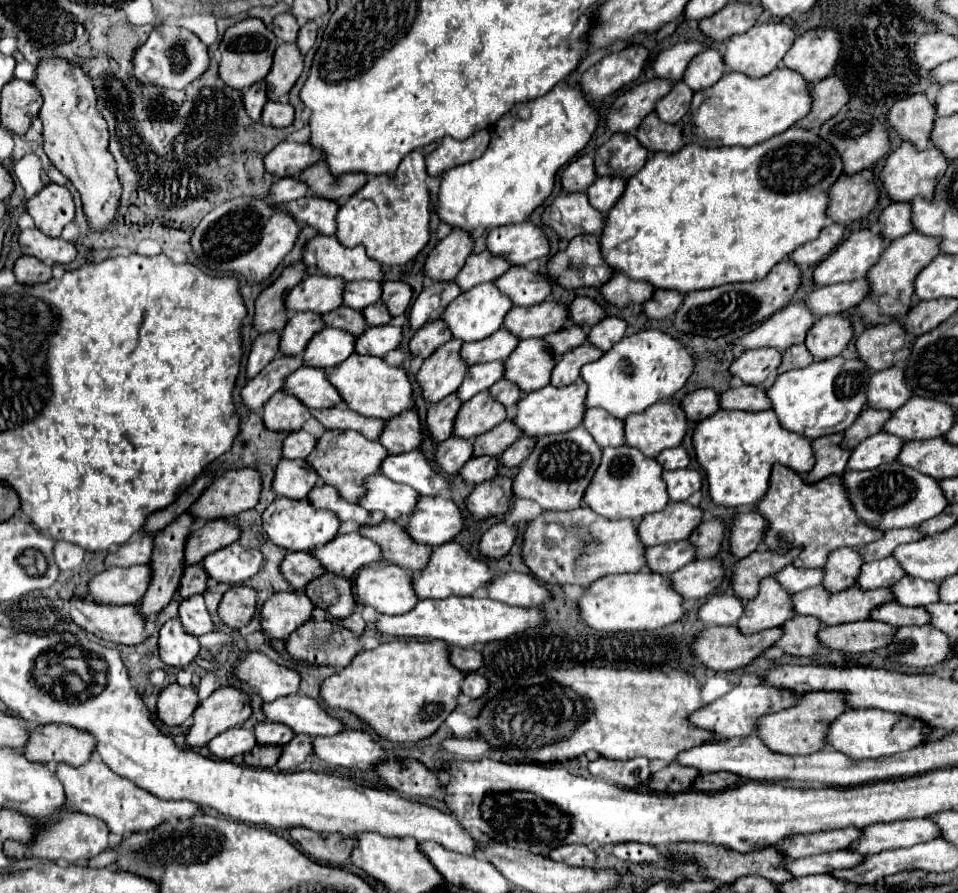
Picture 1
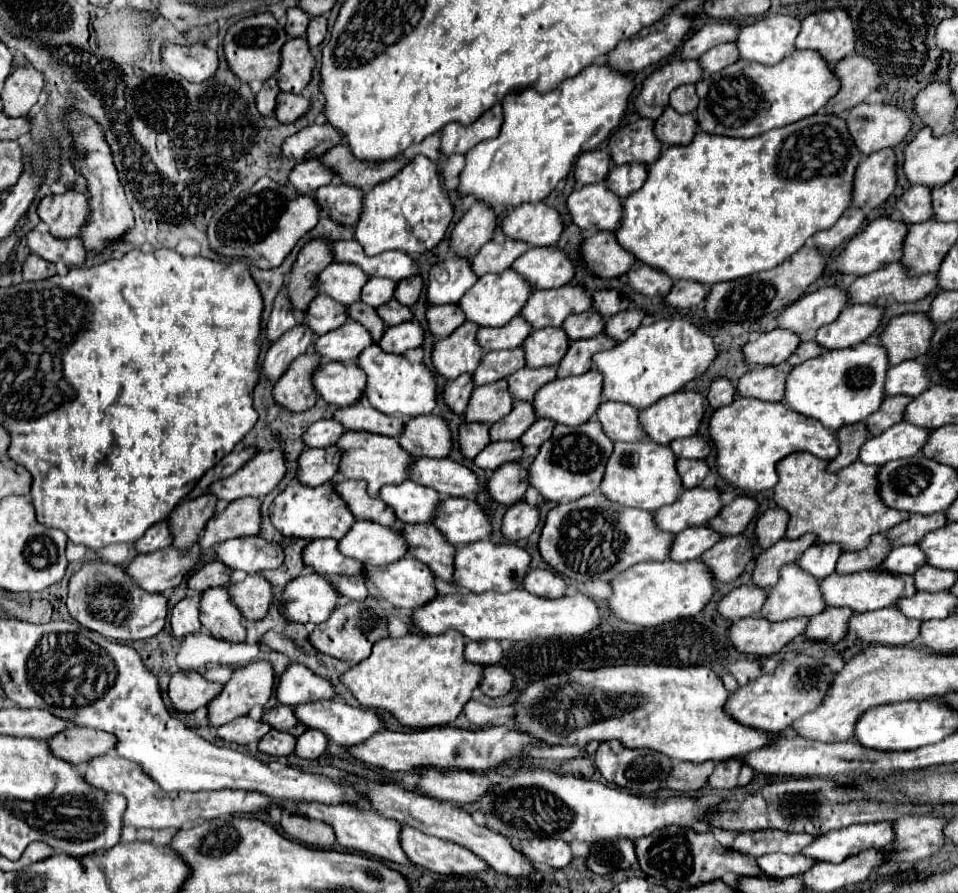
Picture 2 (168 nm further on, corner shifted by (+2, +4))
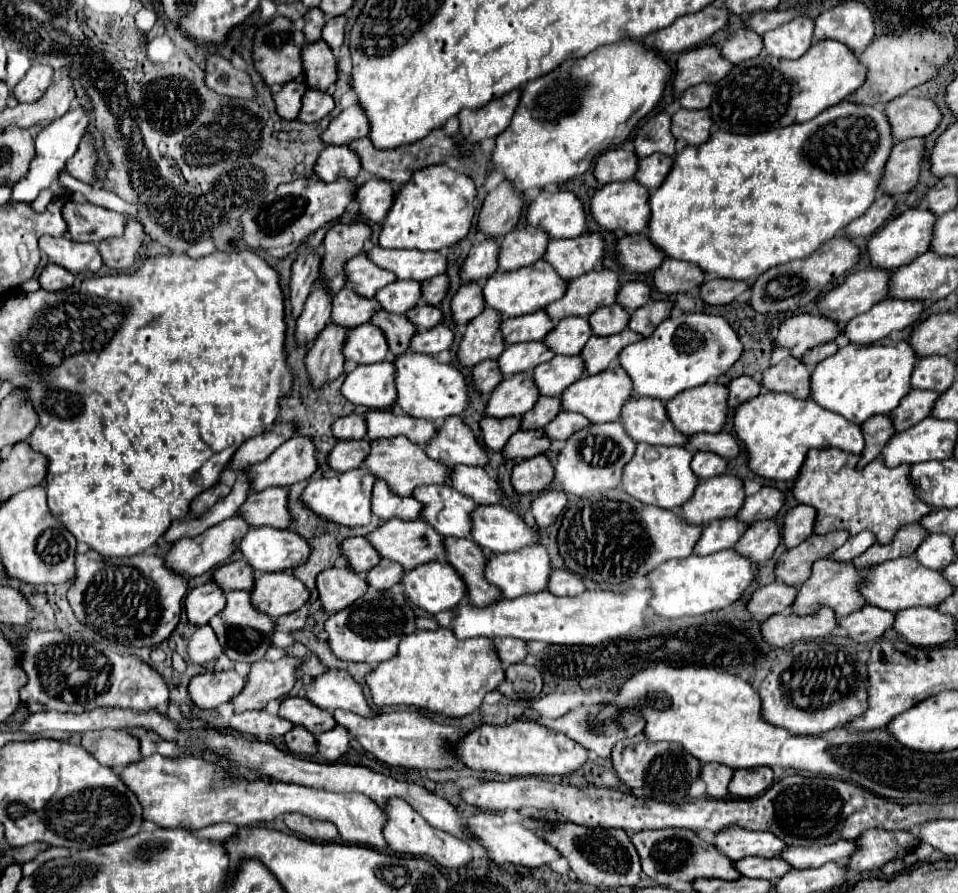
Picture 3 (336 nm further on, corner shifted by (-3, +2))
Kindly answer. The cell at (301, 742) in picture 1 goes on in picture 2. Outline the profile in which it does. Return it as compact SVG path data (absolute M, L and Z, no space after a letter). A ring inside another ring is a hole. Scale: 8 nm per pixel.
M307 730L303 736L297 738L297 748L295 754L305 758L305 760L315 760L327 750L329 738L317 730Z

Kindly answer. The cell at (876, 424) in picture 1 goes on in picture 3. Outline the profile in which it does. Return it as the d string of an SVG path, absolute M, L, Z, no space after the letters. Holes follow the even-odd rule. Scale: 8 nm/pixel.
M910 390L900 400L898 408L890 412L894 430L902 432L902 430L918 424L926 416L930 416L930 410L932 410L936 398L938 398L938 394L934 394L932 390Z

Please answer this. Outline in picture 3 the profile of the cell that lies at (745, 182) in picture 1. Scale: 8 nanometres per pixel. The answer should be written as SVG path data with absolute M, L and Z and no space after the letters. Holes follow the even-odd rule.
M844 100L838 106L832 106L830 110L824 110L822 114L812 118L810 122L786 126L782 130L768 130L766 134L740 136L740 134L726 134L726 132L718 130L718 132L714 132L710 136L708 142L704 142L700 146L686 146L680 154L676 154L674 166L668 172L666 180L662 182L662 186L656 188L654 192L650 192L650 198L648 198L650 220L648 220L646 236L668 258L690 262L690 264L698 266L706 276L752 282L754 278L758 278L760 274L764 274L766 270L774 268L774 266L780 266L780 264L810 256L826 240L834 238L842 228L846 228L854 218L862 216L864 210L868 210L870 204L876 200L878 180L880 180L884 162L888 160L888 154L890 154L892 146L894 146L894 142L890 138L890 124L886 122L886 116L882 114L882 110L872 108L872 106L858 106L858 104L852 104L848 100Z

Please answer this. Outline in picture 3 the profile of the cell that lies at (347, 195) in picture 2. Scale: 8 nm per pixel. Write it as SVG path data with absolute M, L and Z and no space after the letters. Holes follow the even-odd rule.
M370 178L366 184L360 184L354 198L360 204L360 216L370 222L382 222L386 216L386 210L392 202L394 190L388 182L382 182L378 178Z

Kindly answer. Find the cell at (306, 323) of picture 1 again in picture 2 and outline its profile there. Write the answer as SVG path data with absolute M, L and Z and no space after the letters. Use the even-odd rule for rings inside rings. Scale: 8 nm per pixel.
M317 296L305 314L305 324L315 334L327 334L339 326L343 326L349 320L347 306L337 304L337 300L329 300L329 296Z

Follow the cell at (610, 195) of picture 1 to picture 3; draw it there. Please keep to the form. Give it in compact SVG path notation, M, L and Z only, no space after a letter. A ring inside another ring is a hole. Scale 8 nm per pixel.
M654 154L654 156L640 158L638 172L636 172L634 180L652 192L664 182L666 174L670 172L670 166L672 166L672 158L668 158L664 154Z

